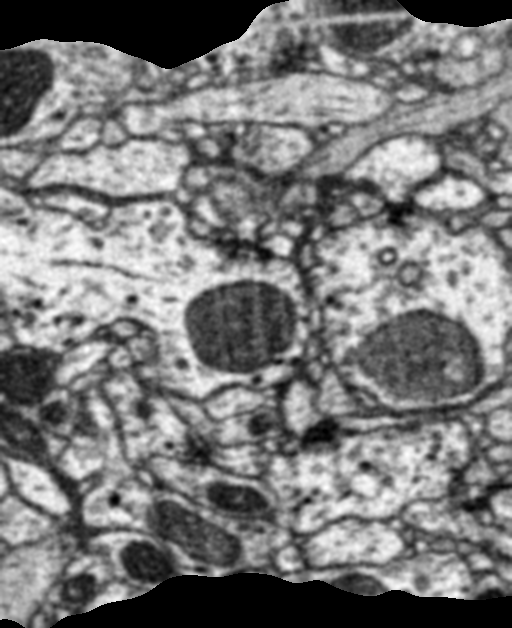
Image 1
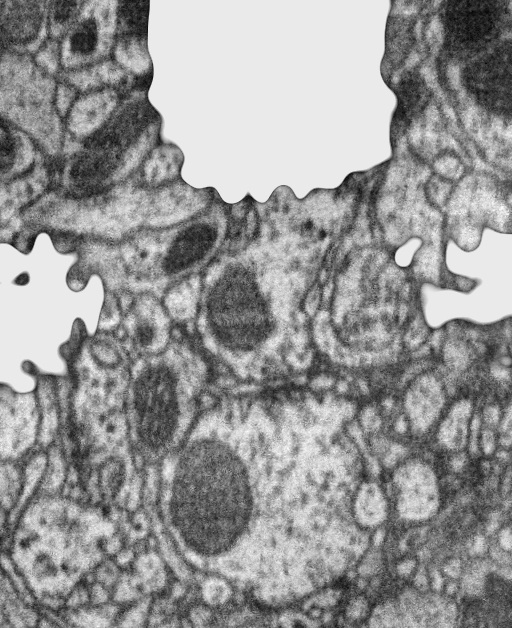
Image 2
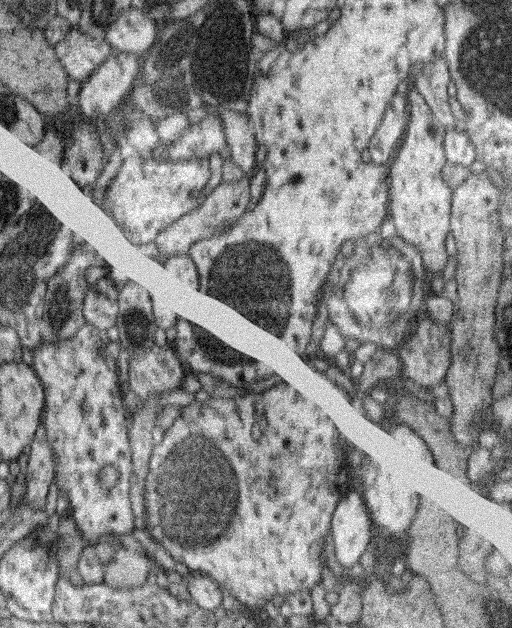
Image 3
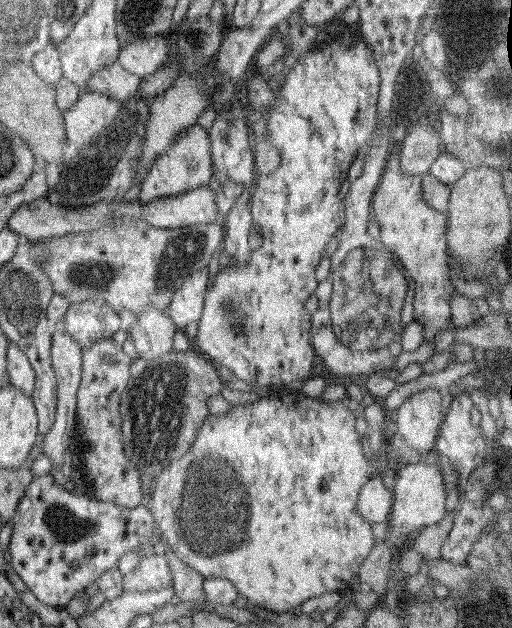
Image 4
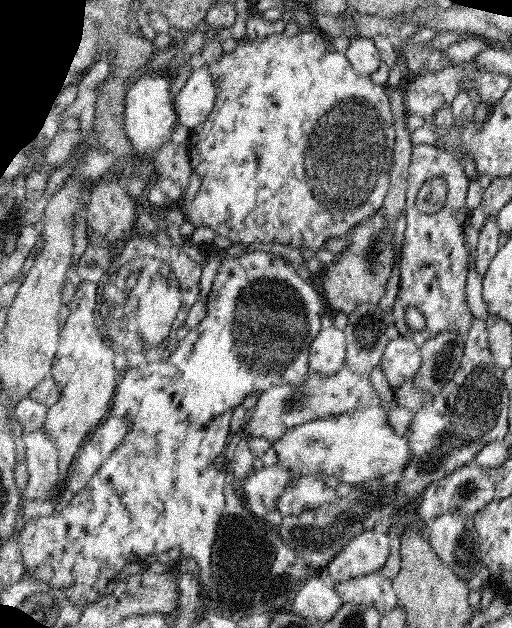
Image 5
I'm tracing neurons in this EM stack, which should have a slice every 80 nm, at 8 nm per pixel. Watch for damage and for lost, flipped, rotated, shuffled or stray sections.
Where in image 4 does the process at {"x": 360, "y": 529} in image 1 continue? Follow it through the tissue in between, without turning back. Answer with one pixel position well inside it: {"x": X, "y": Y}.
{"x": 13, "y": 424}

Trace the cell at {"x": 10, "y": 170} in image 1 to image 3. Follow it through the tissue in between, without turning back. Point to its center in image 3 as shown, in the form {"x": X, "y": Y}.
{"x": 433, "y": 84}

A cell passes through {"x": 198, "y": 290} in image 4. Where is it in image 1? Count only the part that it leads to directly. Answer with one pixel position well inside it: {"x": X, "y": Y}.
{"x": 224, "y": 404}

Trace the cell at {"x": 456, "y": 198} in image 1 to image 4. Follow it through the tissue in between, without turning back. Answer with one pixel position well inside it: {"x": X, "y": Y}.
{"x": 375, "y": 501}

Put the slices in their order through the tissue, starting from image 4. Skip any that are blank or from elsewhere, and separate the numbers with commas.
4, 2, 5, 3, 1

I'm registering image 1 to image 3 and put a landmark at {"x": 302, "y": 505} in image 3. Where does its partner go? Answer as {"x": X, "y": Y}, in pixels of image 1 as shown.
{"x": 427, "y": 242}

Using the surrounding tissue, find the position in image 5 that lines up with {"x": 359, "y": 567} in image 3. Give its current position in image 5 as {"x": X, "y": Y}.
{"x": 195, "y": 59}

